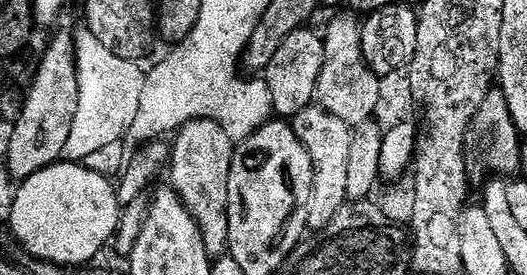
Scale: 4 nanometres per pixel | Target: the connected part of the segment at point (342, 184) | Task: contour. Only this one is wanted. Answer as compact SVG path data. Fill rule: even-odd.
M320 105L305 107L299 115L293 116L292 126L304 149L308 149L308 157L312 157L312 197L308 201L306 225L311 232L317 233L324 230L348 202L348 156L352 145L352 127Z

